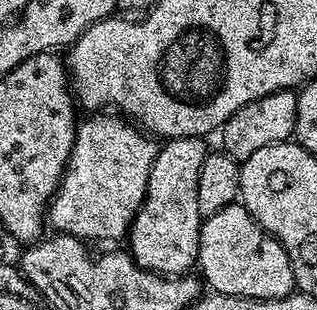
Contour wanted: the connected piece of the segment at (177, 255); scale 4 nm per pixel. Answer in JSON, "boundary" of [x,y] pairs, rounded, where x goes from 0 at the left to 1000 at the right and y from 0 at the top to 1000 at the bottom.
{"boundary":[[[577,439],[530,448],[498,481],[464,619],[426,710],[407,726],[404,816],[451,861],[492,884],[584,890],[621,858],[621,803],[637,700],[628,684],[628,542],[653,494],[644,442]]]}

